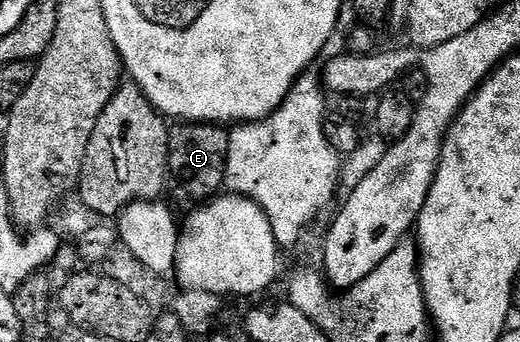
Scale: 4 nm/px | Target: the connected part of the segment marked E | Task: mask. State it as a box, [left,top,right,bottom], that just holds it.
[168,123,230,203]

